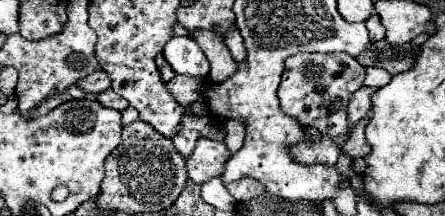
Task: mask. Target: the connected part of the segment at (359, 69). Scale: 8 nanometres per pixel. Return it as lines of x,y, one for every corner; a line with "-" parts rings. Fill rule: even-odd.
345,52
329,54
295,54
287,58
283,80
277,96
285,114
297,118
303,126
313,126
329,138
337,138
349,132
347,102
349,96
363,86
365,68

